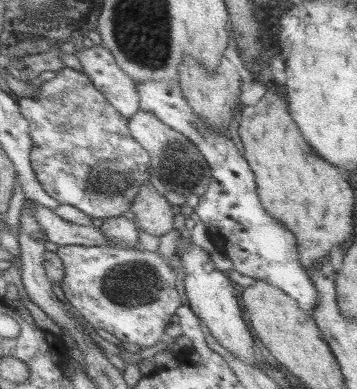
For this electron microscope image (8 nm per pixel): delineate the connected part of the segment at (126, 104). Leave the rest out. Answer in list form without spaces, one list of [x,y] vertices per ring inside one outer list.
[[[102,44],[83,47],[76,53],[83,72],[121,116],[129,119],[139,111],[139,91]]]

